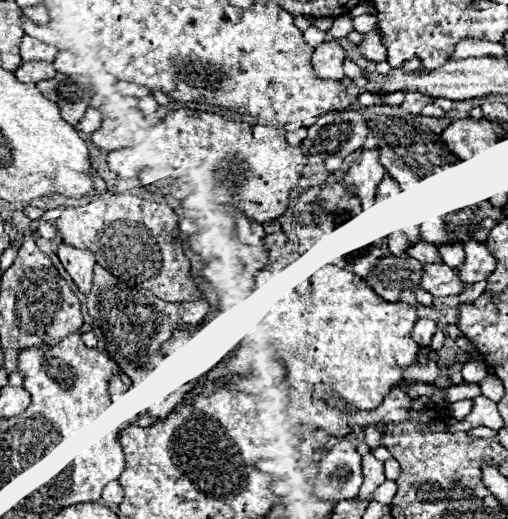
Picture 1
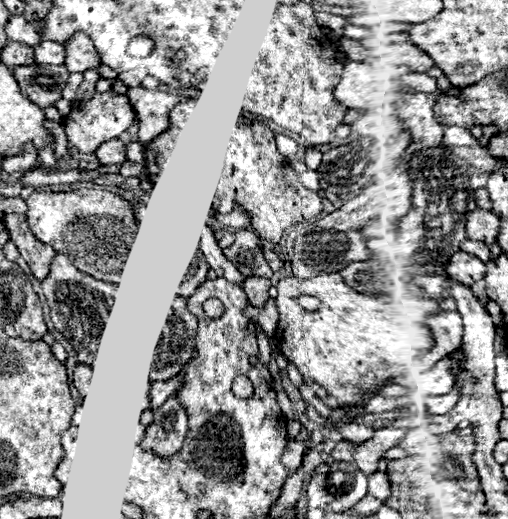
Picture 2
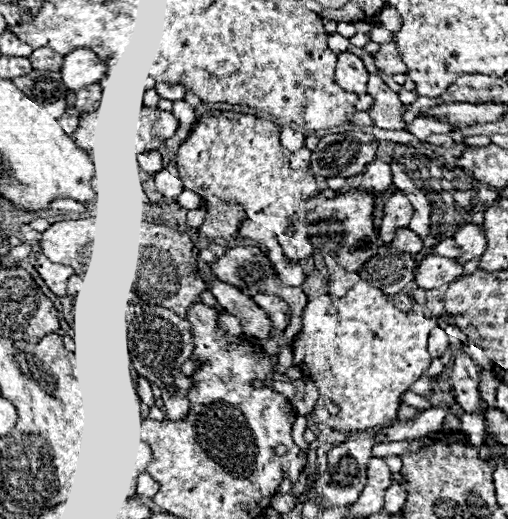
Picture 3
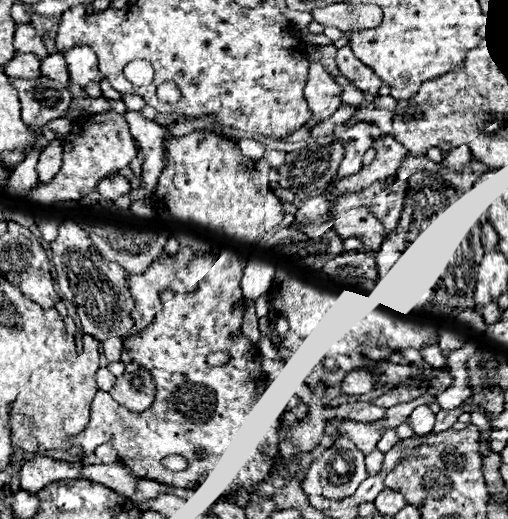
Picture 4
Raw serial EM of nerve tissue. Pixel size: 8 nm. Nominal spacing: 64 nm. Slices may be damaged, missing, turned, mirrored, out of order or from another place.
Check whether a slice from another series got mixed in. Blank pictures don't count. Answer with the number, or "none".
none

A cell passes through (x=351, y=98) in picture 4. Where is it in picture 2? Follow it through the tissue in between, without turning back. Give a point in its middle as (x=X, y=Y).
(x=420, y=81)

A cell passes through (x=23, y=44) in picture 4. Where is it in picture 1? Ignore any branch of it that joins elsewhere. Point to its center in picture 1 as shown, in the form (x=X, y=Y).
(x=32, y=50)

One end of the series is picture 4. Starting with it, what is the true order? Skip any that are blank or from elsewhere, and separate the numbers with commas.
4, 2, 3, 1

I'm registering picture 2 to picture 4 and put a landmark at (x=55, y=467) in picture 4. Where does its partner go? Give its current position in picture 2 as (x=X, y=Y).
(x=29, y=504)

